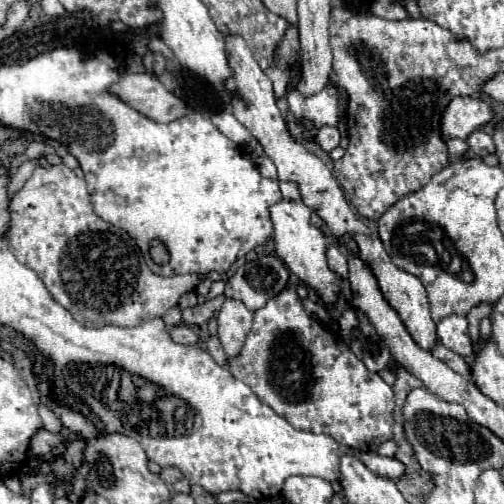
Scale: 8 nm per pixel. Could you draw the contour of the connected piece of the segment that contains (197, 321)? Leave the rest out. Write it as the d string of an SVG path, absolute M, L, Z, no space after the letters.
M217 297L215 301L207 301L203 305L183 309L183 321L187 325L203 325L215 315L215 311L217 311L217 307L221 307L221 303L223 303L223 297Z

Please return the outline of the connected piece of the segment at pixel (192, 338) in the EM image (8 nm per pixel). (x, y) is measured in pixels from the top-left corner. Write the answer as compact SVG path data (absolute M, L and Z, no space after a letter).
M177 325L177 327L173 327L173 329L171 329L171 339L173 339L175 343L195 345L199 337L195 335L195 331L193 331L191 327L187 327L187 325Z

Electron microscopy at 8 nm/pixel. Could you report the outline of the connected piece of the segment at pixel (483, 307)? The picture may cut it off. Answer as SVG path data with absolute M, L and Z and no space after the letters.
M479 303L479 305L475 305L475 307L469 311L469 315L467 315L469 333L471 333L475 345L477 345L477 341L479 341L479 321L481 321L483 317L489 317L489 313L491 313L491 305L489 305L489 303Z

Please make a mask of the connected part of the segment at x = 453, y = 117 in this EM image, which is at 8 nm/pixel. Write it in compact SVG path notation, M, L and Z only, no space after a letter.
M455 97L443 113L443 139L467 139L473 131L491 123L493 117L495 111L487 101L481 101L479 97Z

